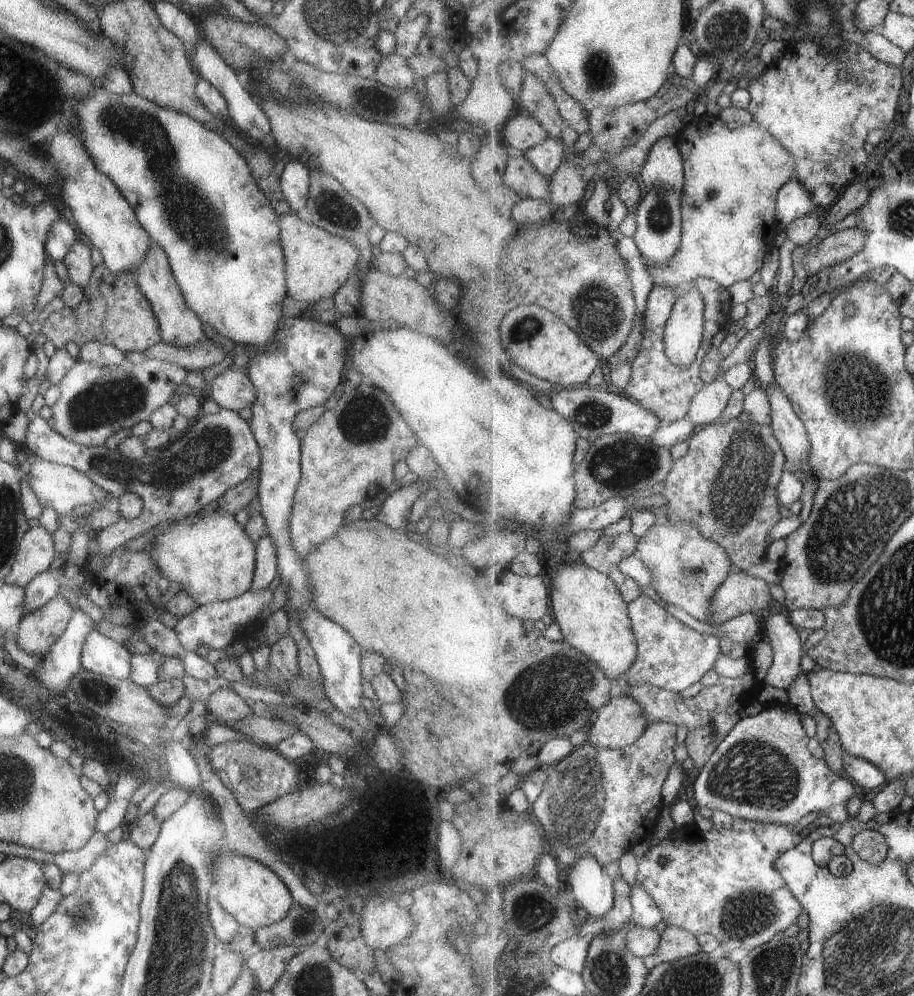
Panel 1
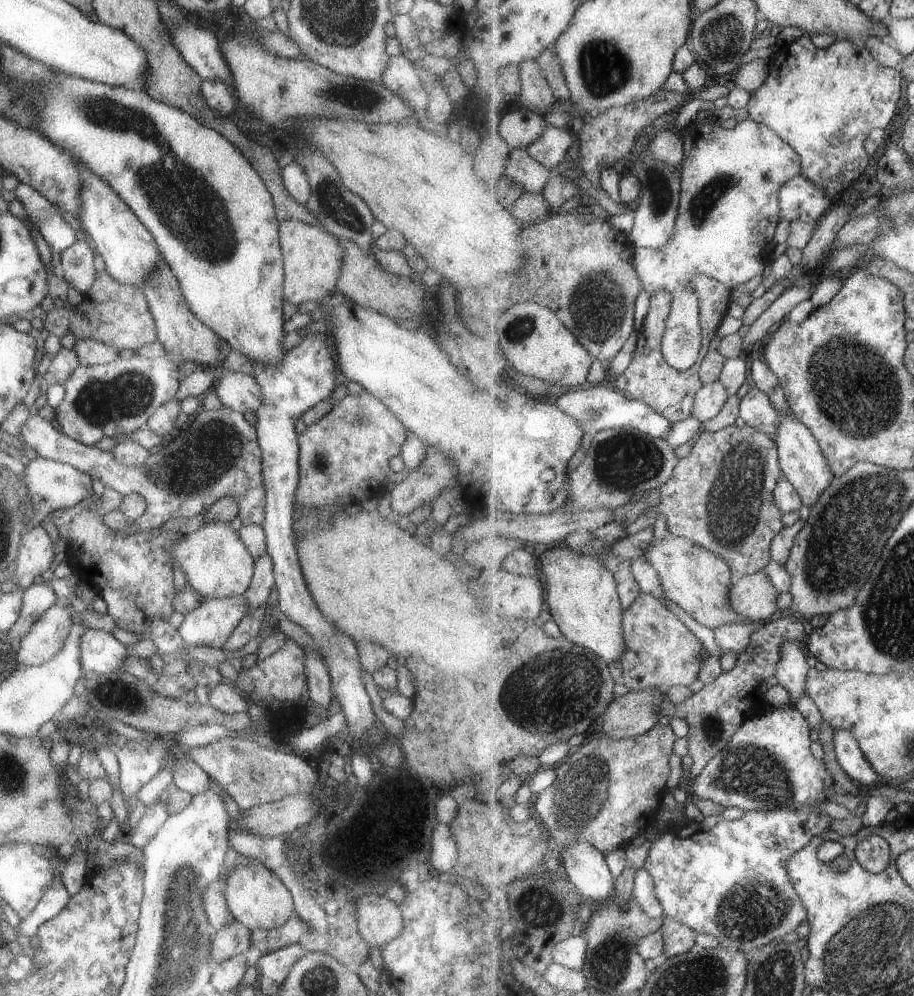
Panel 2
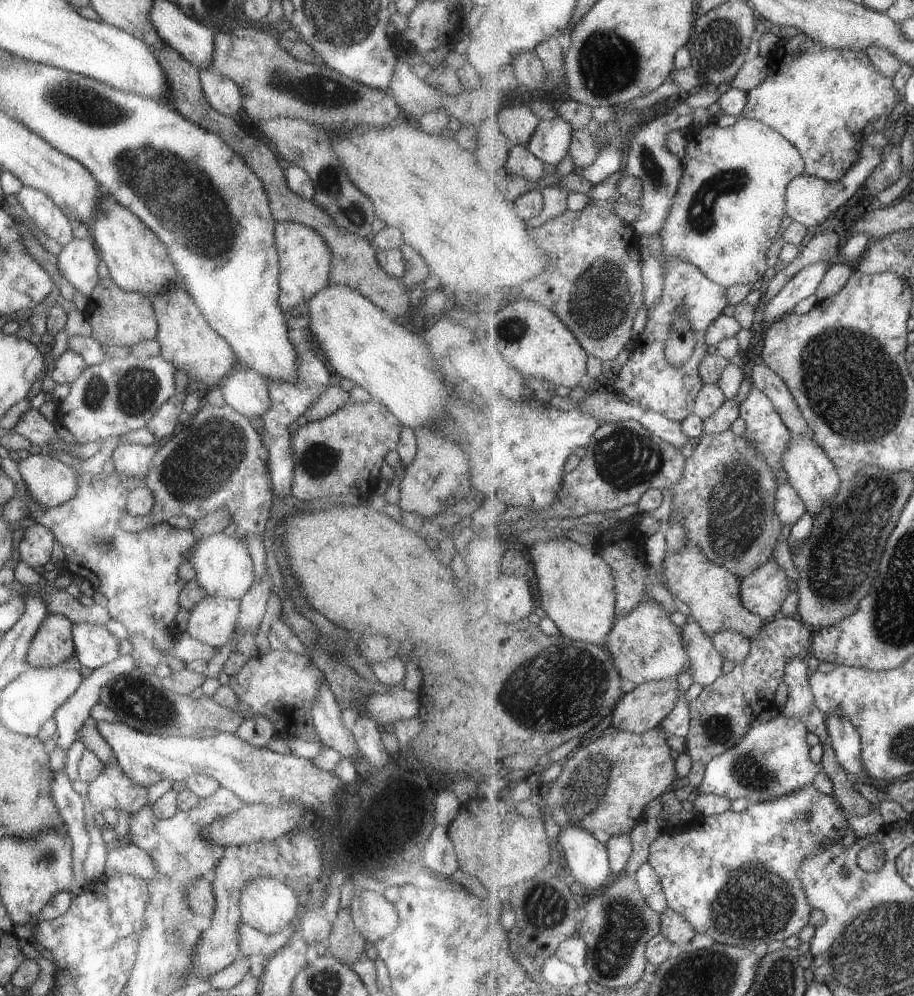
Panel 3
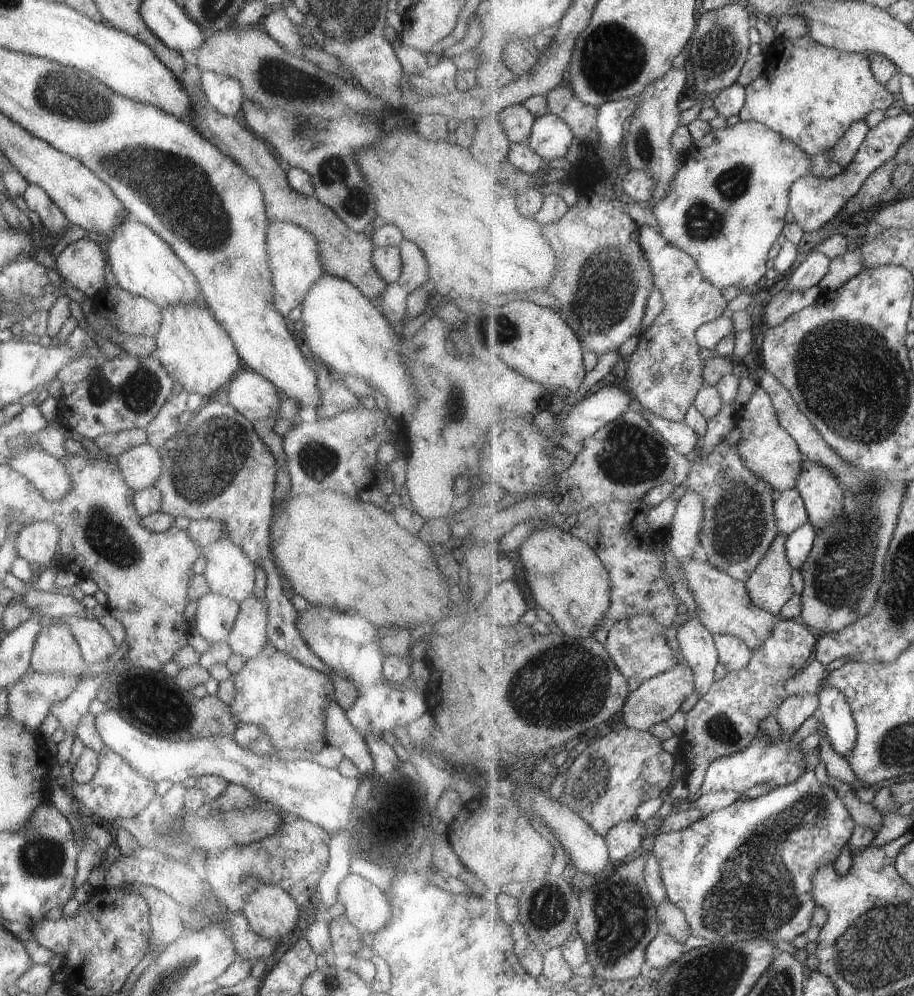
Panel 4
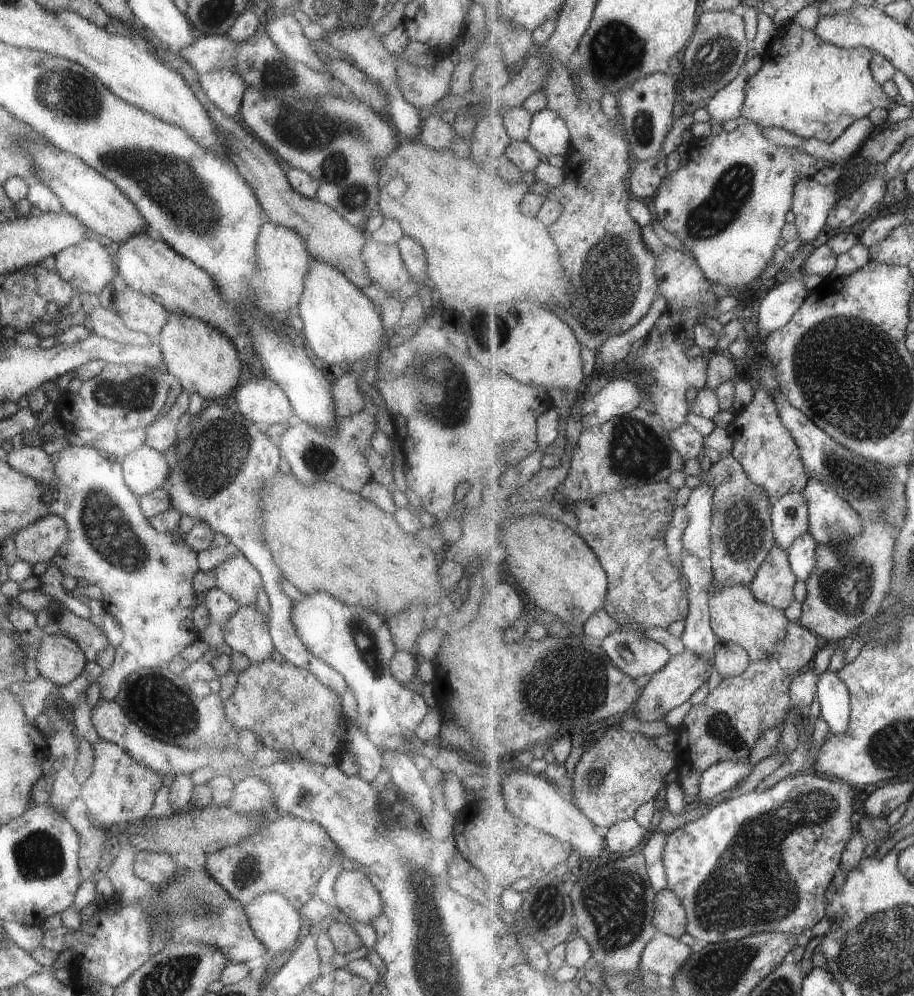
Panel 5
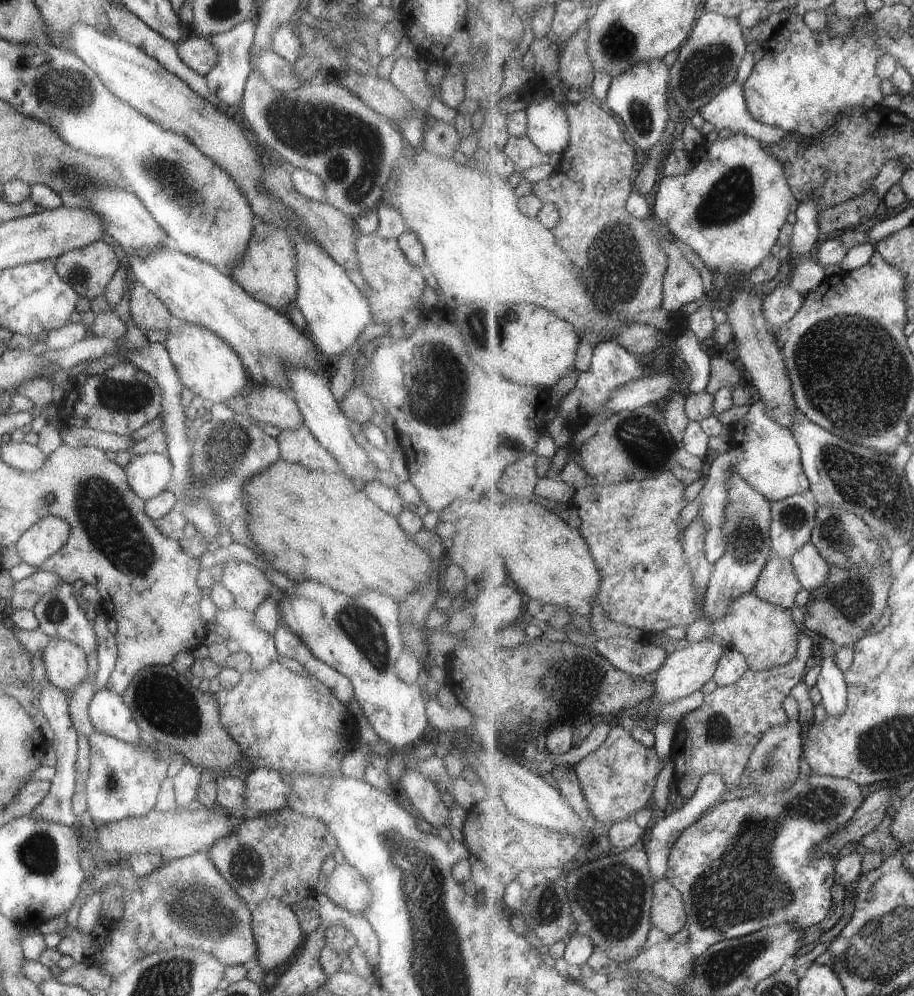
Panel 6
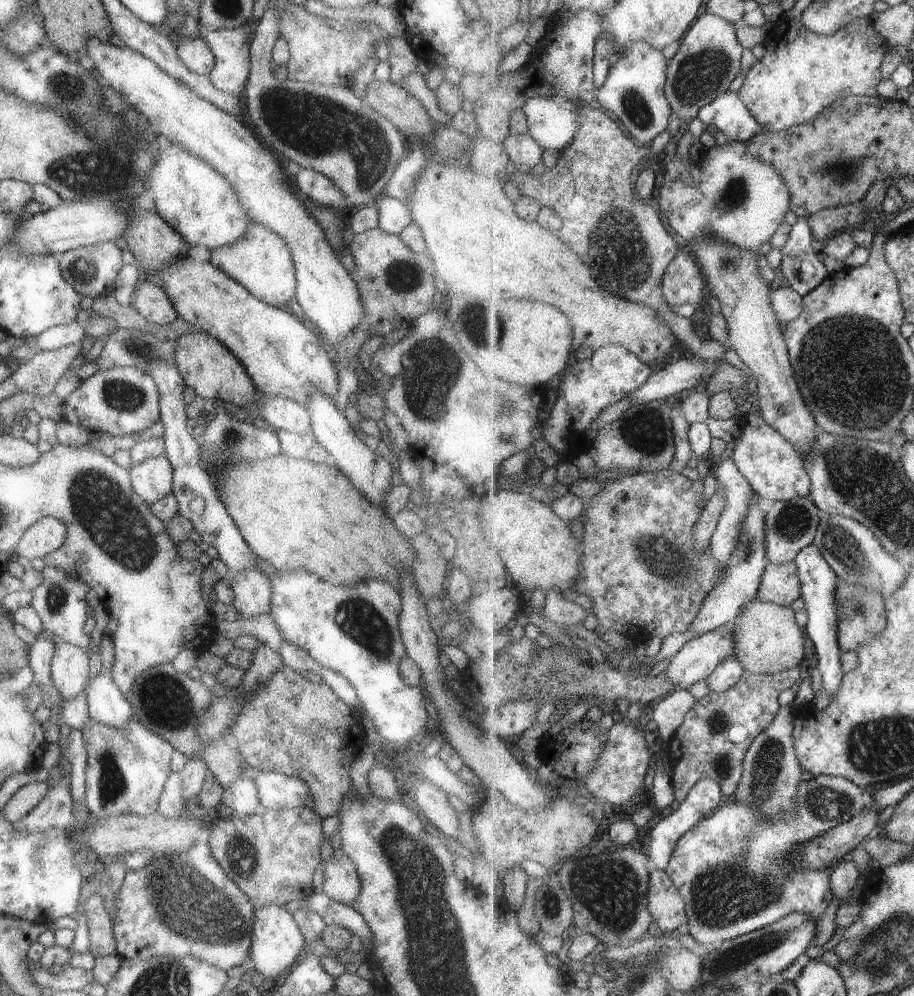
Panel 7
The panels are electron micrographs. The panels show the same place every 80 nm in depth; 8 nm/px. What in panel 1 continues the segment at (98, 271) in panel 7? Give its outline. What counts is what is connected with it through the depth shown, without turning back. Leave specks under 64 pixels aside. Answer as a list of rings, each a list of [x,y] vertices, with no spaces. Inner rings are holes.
[[[79,240],[72,244],[72,247],[61,259],[67,270],[67,283],[73,283],[81,289],[89,282],[93,264],[91,264],[91,250],[86,244]]]

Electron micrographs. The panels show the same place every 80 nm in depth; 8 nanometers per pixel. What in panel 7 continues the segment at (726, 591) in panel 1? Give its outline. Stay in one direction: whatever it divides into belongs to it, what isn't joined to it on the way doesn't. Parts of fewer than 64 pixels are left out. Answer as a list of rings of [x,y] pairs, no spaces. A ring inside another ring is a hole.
[[[770,562],[762,577],[757,599],[781,607],[790,607],[799,598],[802,598],[802,585],[796,564]]]

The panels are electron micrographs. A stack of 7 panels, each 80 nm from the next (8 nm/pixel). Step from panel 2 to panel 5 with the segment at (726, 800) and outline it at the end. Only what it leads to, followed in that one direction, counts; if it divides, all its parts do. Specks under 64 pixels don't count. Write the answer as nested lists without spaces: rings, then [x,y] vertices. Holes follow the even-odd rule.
[[[748,759],[744,763],[725,761],[713,765],[704,772],[699,783],[699,794],[697,794],[699,803],[731,790],[735,784],[739,784],[751,774],[753,766],[754,764],[750,764]]]

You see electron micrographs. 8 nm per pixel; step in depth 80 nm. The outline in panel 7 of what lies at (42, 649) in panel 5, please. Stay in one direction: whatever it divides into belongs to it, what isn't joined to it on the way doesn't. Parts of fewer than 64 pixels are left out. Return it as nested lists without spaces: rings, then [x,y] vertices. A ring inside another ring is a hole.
[[[55,642],[50,659],[50,680],[63,699],[74,698],[87,683],[87,652],[68,643]]]

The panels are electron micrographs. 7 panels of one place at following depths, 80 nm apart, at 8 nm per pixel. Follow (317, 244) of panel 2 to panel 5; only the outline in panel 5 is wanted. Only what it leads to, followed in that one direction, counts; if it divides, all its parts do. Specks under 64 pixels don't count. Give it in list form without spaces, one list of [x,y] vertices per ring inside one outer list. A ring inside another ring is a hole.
[[[265,222],[257,232],[257,246],[255,246],[255,264],[257,264],[257,278],[259,292],[257,292],[257,306],[267,312],[285,312],[295,306],[302,291],[302,280],[306,273],[307,254],[305,254],[304,240],[293,229]]]

